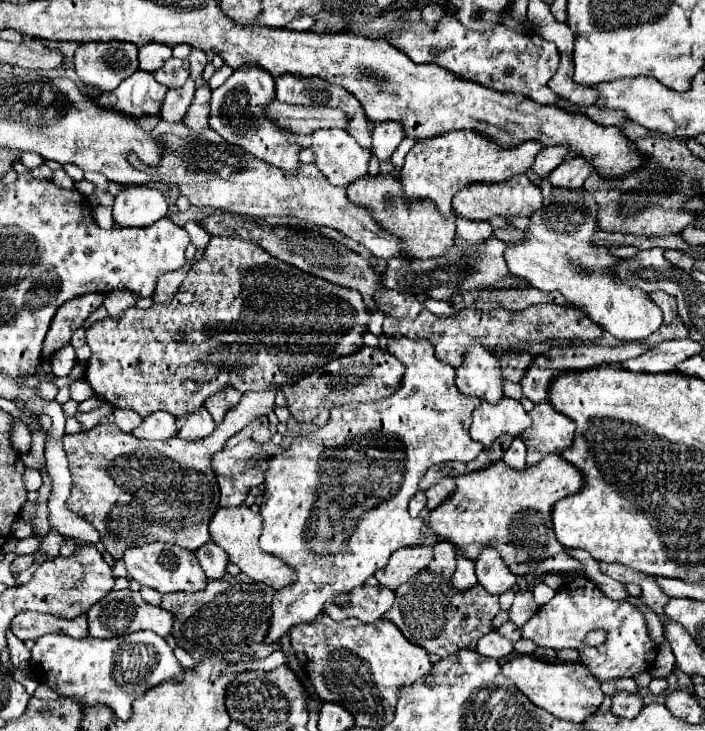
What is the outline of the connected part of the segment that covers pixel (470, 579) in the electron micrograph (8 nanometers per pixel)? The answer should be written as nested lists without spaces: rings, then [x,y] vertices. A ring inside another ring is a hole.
[[[460,551],[460,555],[456,555],[456,571],[452,575],[452,583],[456,585],[458,591],[466,591],[468,587],[476,585],[476,575],[474,575],[474,563]]]

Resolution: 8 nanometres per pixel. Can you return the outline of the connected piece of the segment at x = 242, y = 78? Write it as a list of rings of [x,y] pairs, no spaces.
[[[242,65],[228,77],[224,85],[220,85],[218,89],[212,89],[210,127],[228,143],[236,143],[244,147],[248,153],[256,155],[258,159],[292,173],[298,169],[298,163],[300,163],[298,161],[300,147],[284,129],[280,129],[276,123],[272,123],[264,115],[264,107],[272,99],[274,99],[274,77],[262,67]]]

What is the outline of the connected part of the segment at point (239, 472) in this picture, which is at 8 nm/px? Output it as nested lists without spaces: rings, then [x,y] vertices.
[[[244,441],[234,449],[218,451],[212,457],[212,471],[218,479],[220,487],[220,505],[234,507],[240,505],[252,487],[262,485],[264,465],[256,461],[250,465],[250,457],[254,457],[258,445],[254,441]]]

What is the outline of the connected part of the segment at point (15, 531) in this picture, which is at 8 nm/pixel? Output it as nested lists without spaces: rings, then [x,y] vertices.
[[[16,519],[14,527],[12,527],[12,535],[14,535],[16,539],[26,539],[26,537],[32,535],[32,527],[30,527],[28,523],[24,523],[22,519]]]

